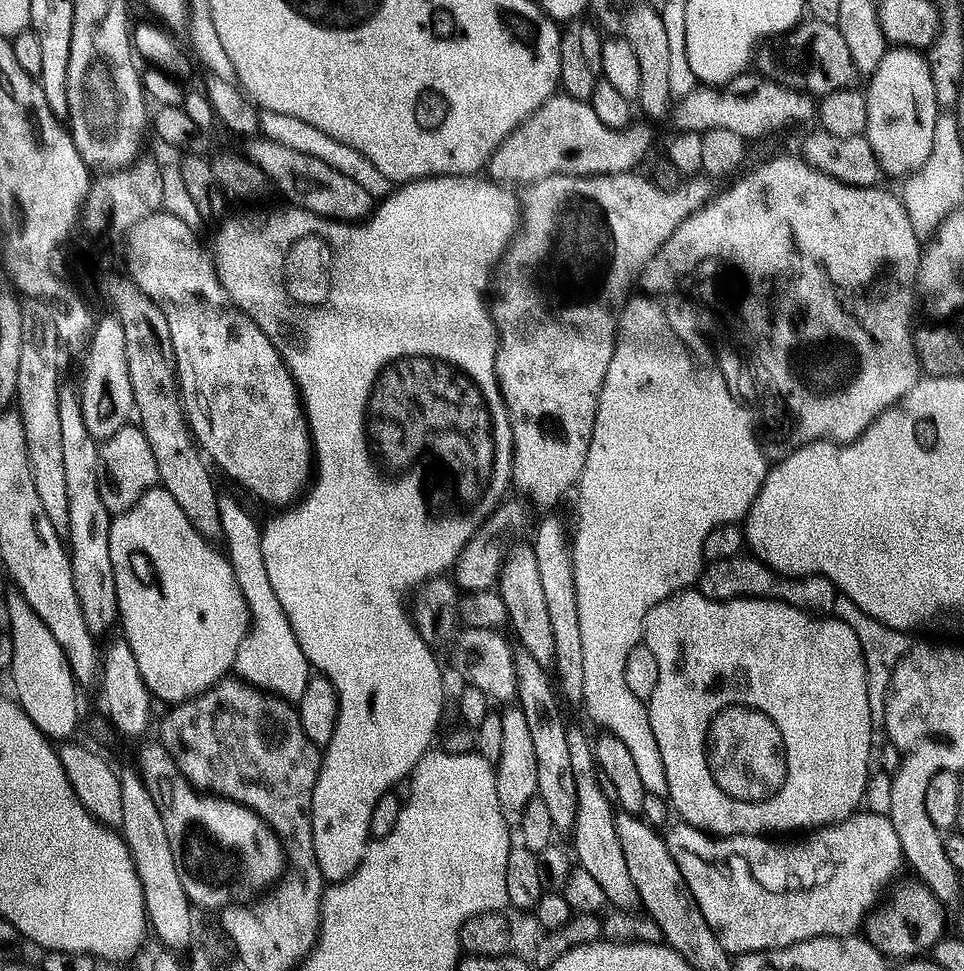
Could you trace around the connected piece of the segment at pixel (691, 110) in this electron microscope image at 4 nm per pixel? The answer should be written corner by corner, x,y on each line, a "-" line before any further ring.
747,72
742,75
740,78
739,84
744,92
744,94
740,92
728,92
732,90
725,90
722,88
715,88
712,86
702,86
699,88
692,89
689,94
683,95
680,99
680,107
678,105
675,107
674,116
676,114
676,124
677,129
679,131
686,131
686,132
699,132
701,134
709,132
711,129
724,129
724,130
731,130
734,134
738,134
739,137
744,138
745,140
751,140
751,138
758,138
760,136
764,136
766,134
770,134
780,128
784,128
786,126
792,125
794,122
800,122
807,118
810,112
810,103
812,103
811,97
808,96
807,93
799,93
797,90
793,88
785,88
784,85
780,85
776,83
776,81
766,80
759,73
756,72

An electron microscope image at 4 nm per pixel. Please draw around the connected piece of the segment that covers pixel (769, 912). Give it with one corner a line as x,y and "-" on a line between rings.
864,810
805,836
808,836
805,840
796,840
793,844
775,844
772,841
775,839
760,834
712,834
708,856
724,856
718,858
716,898
698,896
694,902
729,954
766,952
769,948
785,948
821,936
845,937
855,933
865,923
868,913
877,907
880,891
889,887
888,879
899,870
900,864
902,868
898,834
894,834
894,826
887,816
875,816

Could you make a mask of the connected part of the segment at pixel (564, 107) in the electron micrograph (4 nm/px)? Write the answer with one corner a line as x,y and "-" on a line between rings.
556,94
549,97
546,103
532,113
505,139
488,163
489,177
500,184
524,184
531,186
538,181
552,176
594,176
618,175
618,168
624,174
638,166
634,156
630,154
632,146
624,146
626,150
614,150
614,146
598,146
598,123
600,119
594,113
591,103
575,99
572,96

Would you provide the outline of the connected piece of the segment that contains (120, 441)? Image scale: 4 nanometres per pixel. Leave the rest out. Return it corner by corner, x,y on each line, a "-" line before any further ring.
129,422
116,431
113,436
99,445
98,454
98,494
102,494
102,506
109,514
128,512
151,488
157,487
162,472
155,464
153,451
147,441
143,427

